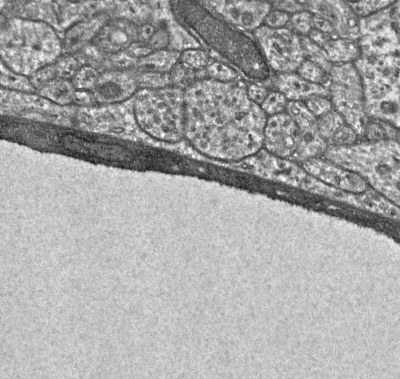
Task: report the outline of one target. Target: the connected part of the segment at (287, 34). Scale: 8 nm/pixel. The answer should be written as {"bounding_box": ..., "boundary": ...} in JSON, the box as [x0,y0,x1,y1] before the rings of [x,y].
{"bounding_box":[252,24,307,74],"boundary":[[[262,24],[252,33],[261,46],[267,62],[277,74],[297,72],[307,59],[300,35],[289,26],[271,28]]]}

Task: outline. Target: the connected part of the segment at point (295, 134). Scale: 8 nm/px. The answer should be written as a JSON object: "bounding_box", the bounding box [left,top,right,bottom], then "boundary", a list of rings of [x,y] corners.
{"bounding_box":[264,111,301,158],"boundary":[[[286,111],[268,116],[264,133],[264,147],[270,153],[280,158],[294,158],[301,131]]]}

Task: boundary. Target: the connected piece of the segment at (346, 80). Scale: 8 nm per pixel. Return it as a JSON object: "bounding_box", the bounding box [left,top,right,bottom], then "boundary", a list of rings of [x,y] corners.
{"bounding_box":[326,63,371,139],"boundary":[[[354,63],[334,64],[326,80],[334,109],[344,117],[346,124],[354,130],[359,139],[366,139],[367,127],[371,119],[364,111],[362,80]]]}

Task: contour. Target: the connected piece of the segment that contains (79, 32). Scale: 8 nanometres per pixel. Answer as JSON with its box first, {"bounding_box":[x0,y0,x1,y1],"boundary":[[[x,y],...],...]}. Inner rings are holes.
{"bounding_box":[62,13,111,55],"boundary":[[[98,13],[72,25],[62,35],[64,53],[78,55],[81,47],[92,42],[100,29],[110,20],[111,17],[108,14]]]}

